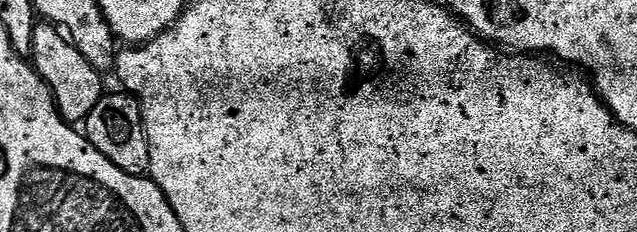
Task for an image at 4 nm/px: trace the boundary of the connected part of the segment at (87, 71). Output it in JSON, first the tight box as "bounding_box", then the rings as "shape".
{"bounding_box":[30,24,105,123],"shape":[[[37,24],[30,64],[50,87],[52,98],[56,101],[56,110],[69,123],[87,122],[94,107],[98,107],[100,98],[105,96],[104,81],[100,78],[103,77],[101,70],[86,63],[86,55],[82,55],[82,51],[78,51],[78,47],[74,47],[54,25]]]}

